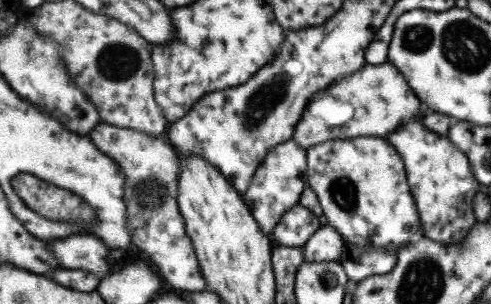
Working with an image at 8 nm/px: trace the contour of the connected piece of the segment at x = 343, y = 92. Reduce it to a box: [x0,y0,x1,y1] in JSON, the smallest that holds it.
[293,61,427,150]

